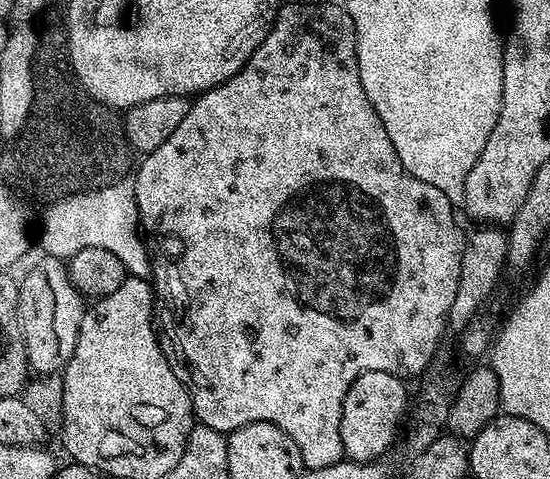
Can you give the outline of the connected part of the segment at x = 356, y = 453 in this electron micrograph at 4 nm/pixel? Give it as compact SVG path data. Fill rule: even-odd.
M365 371L364 373L360 373L360 377L356 377L356 381L352 381L352 385L344 397L344 409L340 413L340 441L344 441L344 456L347 460L356 463L372 463L381 460L383 456L385 456L382 454L384 454L385 451L393 445L394 437L397 435L397 433L399 436L400 428L403 426L402 414L404 414L406 411L406 387L402 383L405 382L403 382L399 376L393 375L392 373L384 373L383 371Z

